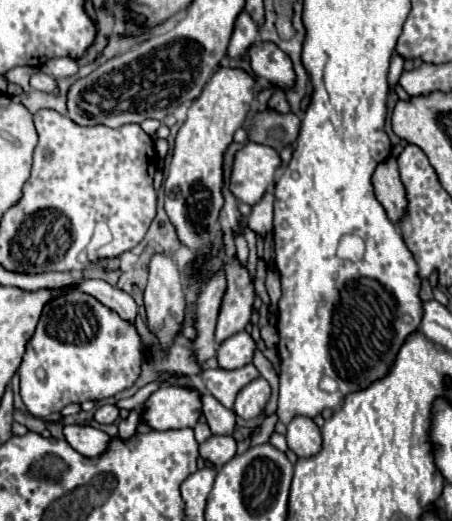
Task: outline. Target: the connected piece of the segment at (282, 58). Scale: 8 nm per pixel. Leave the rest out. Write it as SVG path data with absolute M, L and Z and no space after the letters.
M264 43L262 47L250 49L250 63L258 77L266 79L278 89L292 89L296 85L296 73L290 57L280 51L274 43Z

